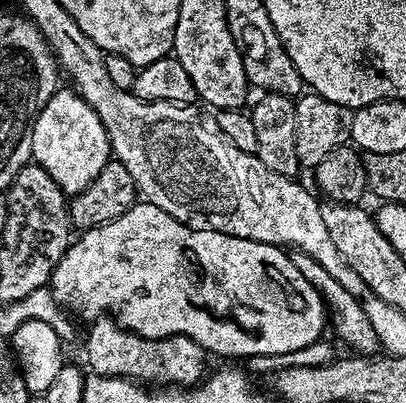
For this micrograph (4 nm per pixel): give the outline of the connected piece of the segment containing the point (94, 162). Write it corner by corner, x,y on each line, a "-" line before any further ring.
76,90
63,92
52,96
50,102
46,102
46,106
42,106
36,116
32,127
32,160
39,168
46,170
46,174
50,174
54,182
58,182
65,197
71,198
86,190
86,186
90,186
90,182
94,182
94,178
98,178
101,170
108,165
112,156
112,143
108,141
98,114
94,114
92,107
81,98
80,93

